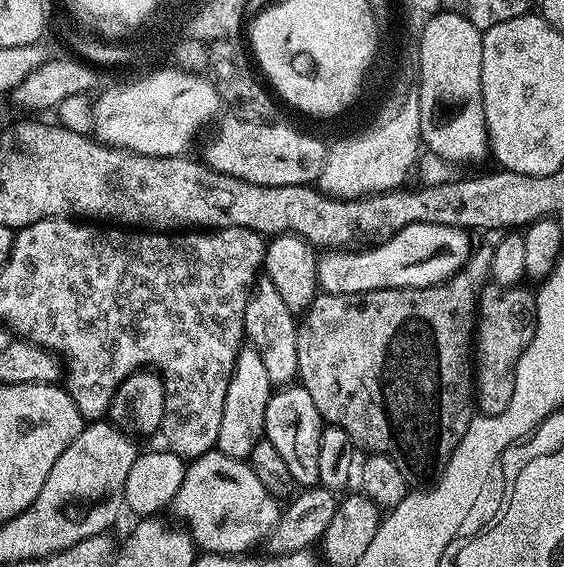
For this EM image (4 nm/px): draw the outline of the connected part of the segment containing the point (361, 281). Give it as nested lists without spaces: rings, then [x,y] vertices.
[[[411,223],[390,238],[363,249],[328,249],[316,260],[316,286],[325,295],[349,295],[374,289],[429,287],[457,274],[472,251],[472,239],[462,227]]]

